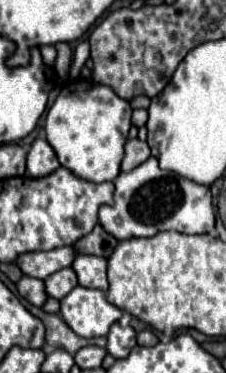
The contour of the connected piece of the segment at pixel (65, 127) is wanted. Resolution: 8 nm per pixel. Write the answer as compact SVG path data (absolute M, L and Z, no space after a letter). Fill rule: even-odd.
M74 81L62 87L54 105L48 109L44 121L46 141L54 149L60 165L70 169L76 177L92 183L114 181L120 173L124 143L132 125L130 117L130 103L120 99L110 87L92 81Z

